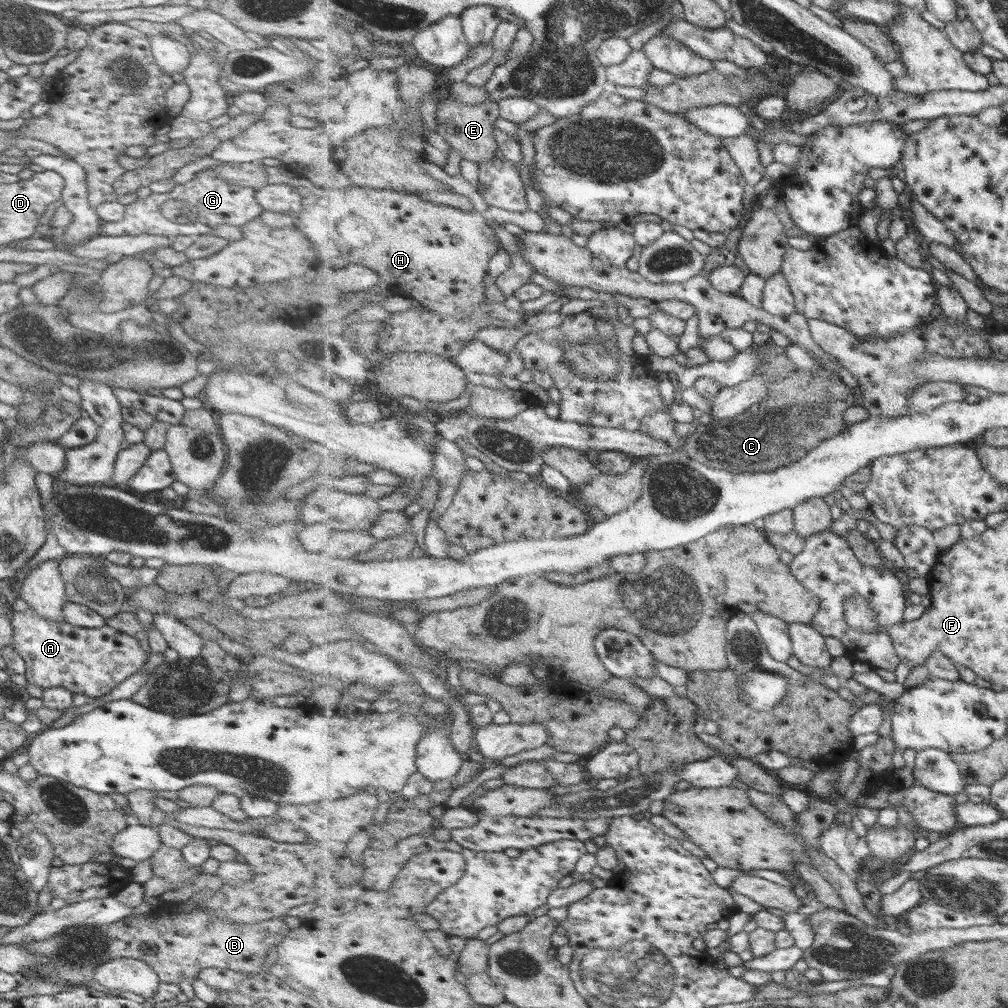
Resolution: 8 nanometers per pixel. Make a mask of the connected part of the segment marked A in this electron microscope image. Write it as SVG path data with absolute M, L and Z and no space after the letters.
M10 596L10 645L24 661L26 682L42 690L60 686L72 694L99 698L111 692L127 676L140 670L150 652L146 652L133 636L117 632L117 628L80 628L63 622L51 622L35 614L19 596Z

